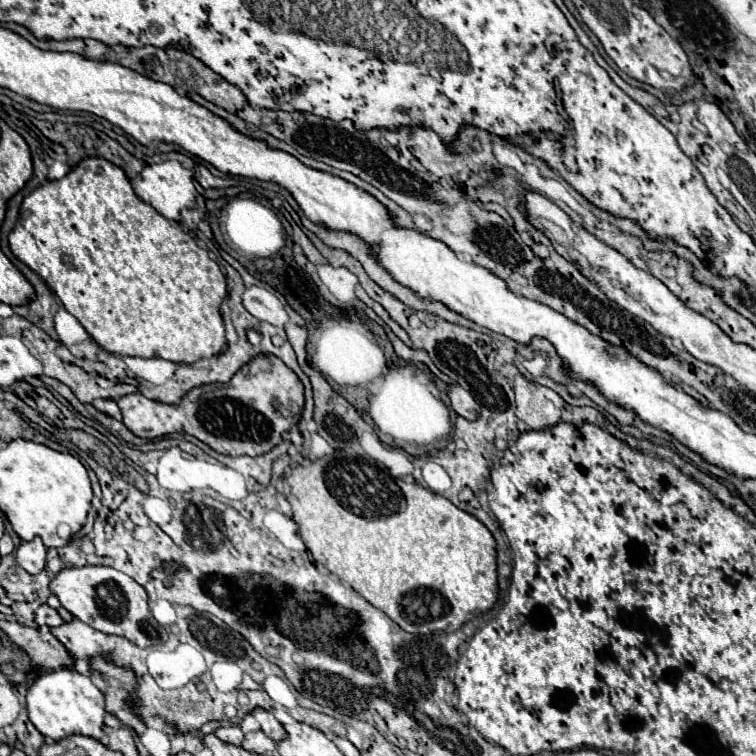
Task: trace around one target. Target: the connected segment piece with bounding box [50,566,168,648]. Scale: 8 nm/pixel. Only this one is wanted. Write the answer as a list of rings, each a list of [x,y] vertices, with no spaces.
[[[108,566],[66,568],[50,582],[50,590],[52,594],[58,596],[60,604],[72,612],[72,616],[100,632],[126,636],[140,648],[150,648],[156,644],[164,644],[168,640],[166,630],[156,622],[148,608],[146,590],[140,584],[136,584],[130,576],[114,568]]]

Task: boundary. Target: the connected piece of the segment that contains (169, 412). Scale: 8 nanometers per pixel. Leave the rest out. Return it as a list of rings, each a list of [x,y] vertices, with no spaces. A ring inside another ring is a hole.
[[[258,354],[242,366],[226,384],[208,384],[190,390],[180,404],[170,406],[142,394],[128,394],[118,400],[124,426],[140,438],[160,438],[184,432],[228,456],[260,456],[282,442],[282,434],[294,428],[304,408],[304,386],[298,376],[276,356]]]

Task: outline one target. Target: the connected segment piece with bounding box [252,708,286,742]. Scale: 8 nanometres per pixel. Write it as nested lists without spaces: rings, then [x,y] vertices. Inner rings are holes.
[[[254,708],[252,714],[254,714],[254,718],[260,722],[262,730],[264,730],[274,742],[278,742],[278,740],[282,740],[282,738],[286,736],[282,724],[272,716],[272,712],[268,712],[268,710],[264,710],[264,708]]]

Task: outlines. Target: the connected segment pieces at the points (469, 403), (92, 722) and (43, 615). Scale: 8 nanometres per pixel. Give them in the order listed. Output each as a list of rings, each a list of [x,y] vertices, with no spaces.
[[[450,386],[448,396],[450,396],[450,406],[458,416],[462,416],[470,422],[478,418],[480,404],[474,400],[474,396],[468,390],[464,390],[462,386]]]
[[[62,668],[54,672],[46,672],[34,680],[28,688],[28,718],[38,728],[38,732],[52,740],[62,740],[70,734],[92,736],[104,740],[104,694],[94,686],[94,682],[80,674],[78,670]]]
[[[42,604],[38,610],[36,610],[36,622],[40,624],[40,626],[60,626],[60,624],[64,624],[64,620],[60,618],[60,614],[58,614],[58,610],[54,610],[54,608],[50,608],[48,604]]]

